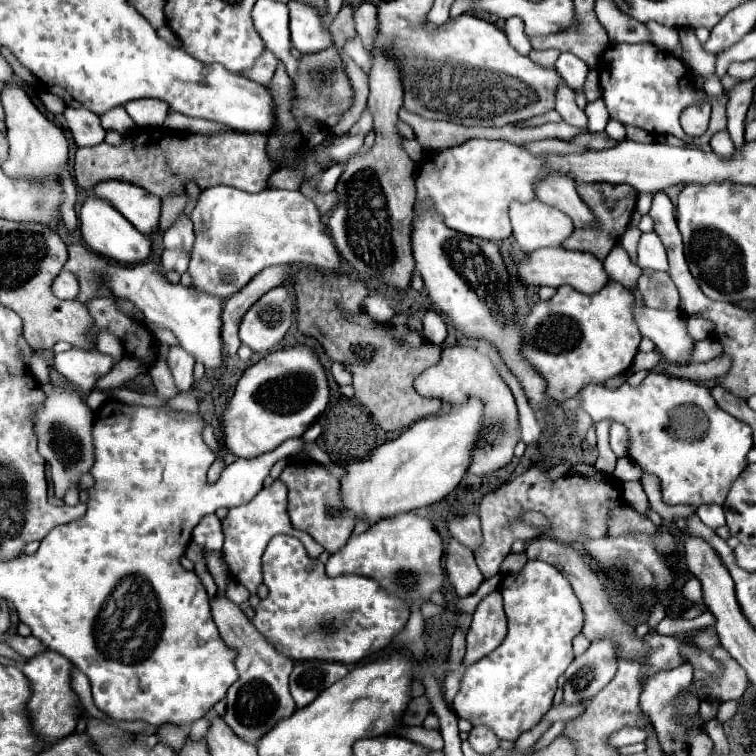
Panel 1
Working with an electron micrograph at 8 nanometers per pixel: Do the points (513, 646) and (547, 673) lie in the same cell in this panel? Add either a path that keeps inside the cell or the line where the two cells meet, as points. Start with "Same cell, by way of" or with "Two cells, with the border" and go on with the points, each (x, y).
Same cell, by way of (530, 656)

